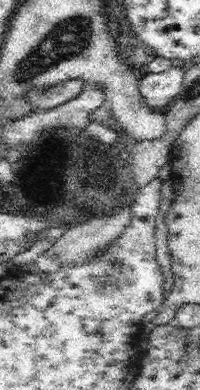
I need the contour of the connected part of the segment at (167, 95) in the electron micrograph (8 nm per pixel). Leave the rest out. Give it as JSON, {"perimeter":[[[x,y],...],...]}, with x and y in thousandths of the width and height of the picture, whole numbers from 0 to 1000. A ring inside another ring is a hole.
{"perimeter":[[[855,172],[815,185],[735,185],[690,213],[720,272],[755,285],[820,285],[900,241],[920,174]]]}

